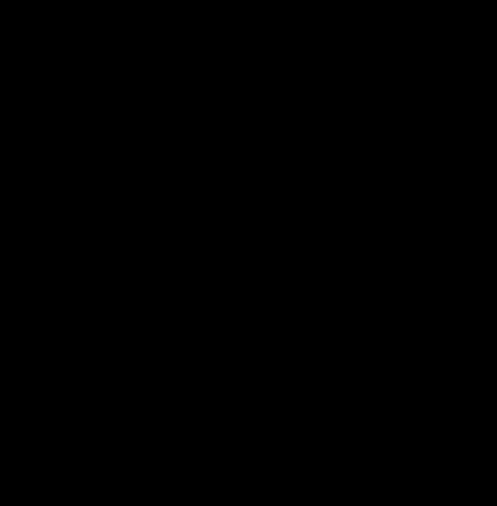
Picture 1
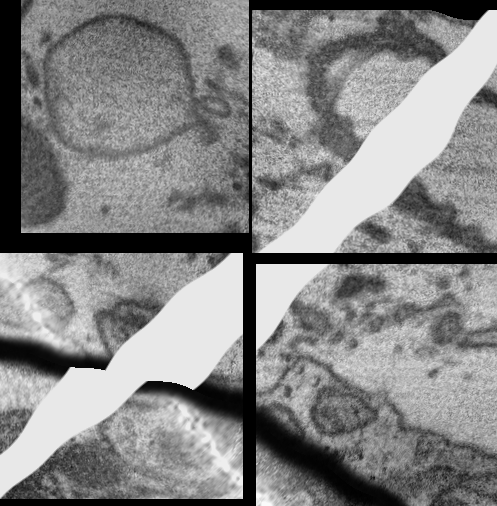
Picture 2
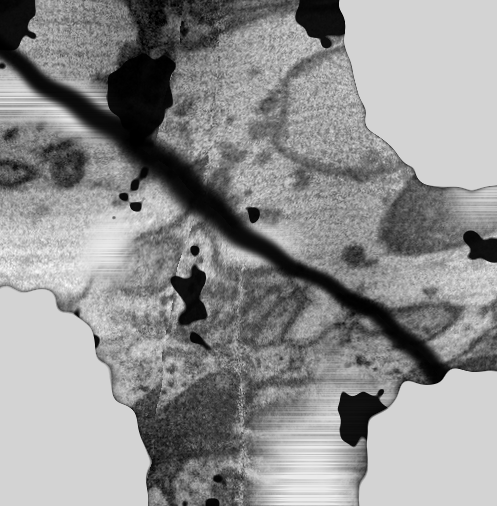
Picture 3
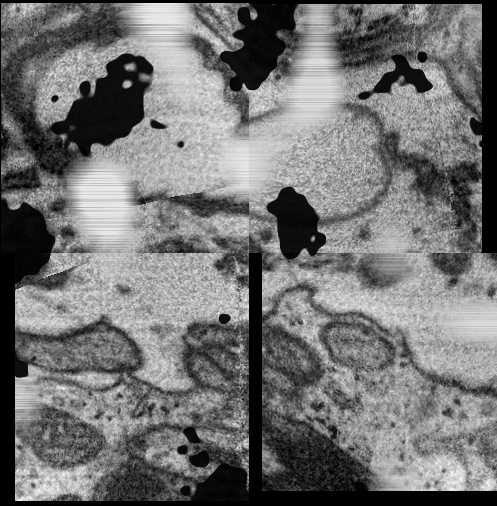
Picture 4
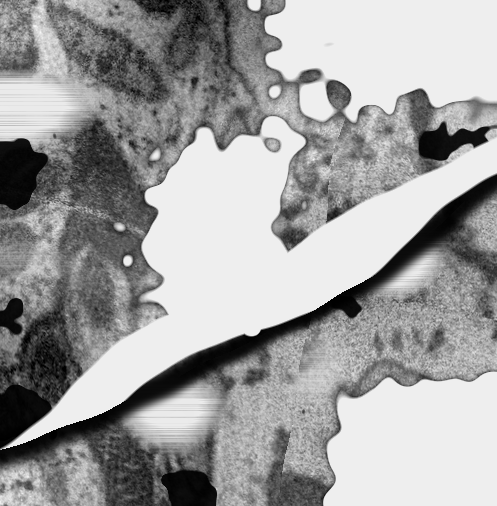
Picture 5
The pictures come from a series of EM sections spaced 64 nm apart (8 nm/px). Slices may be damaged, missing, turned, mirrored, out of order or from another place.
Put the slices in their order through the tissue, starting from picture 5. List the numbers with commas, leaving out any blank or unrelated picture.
5, 2, 3, 4

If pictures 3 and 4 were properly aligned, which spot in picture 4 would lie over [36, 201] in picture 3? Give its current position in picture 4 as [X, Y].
[472, 277]

